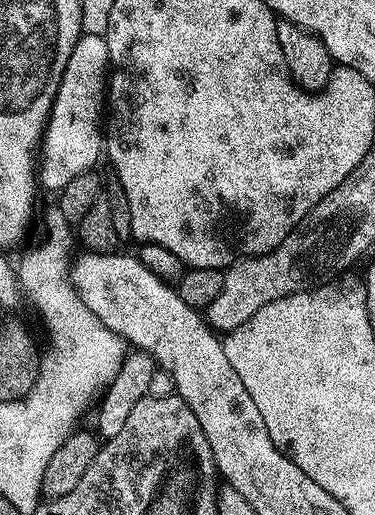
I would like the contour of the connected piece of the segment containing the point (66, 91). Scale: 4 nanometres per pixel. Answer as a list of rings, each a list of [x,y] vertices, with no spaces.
[[[85,34],[84,39],[79,43],[76,51],[72,54],[72,58],[68,58],[68,66],[64,66],[64,74],[60,78],[60,86],[56,90],[56,98],[52,102],[52,110],[50,117],[46,119],[46,129],[42,131],[42,139],[40,141],[40,159],[36,164],[36,175],[38,183],[43,189],[46,188],[51,194],[61,192],[62,188],[68,186],[68,182],[72,182],[72,178],[76,178],[80,174],[91,171],[95,167],[94,163],[98,160],[98,155],[101,157],[104,152],[104,105],[108,100],[108,73],[110,71],[110,56],[108,50],[108,42],[104,38],[98,37],[96,34]]]

